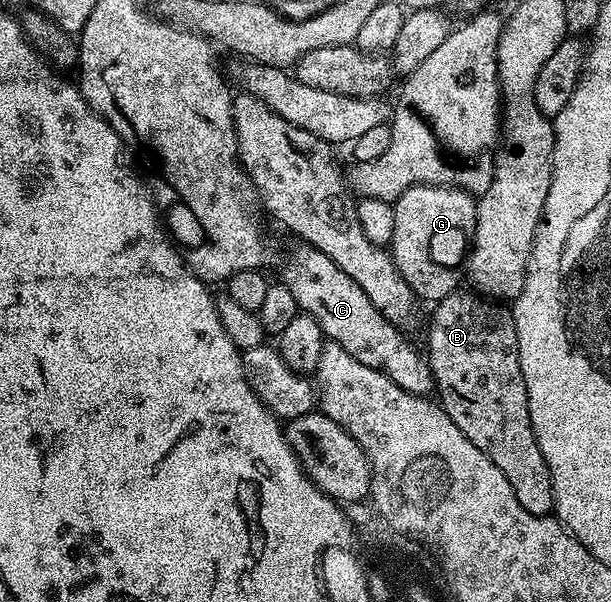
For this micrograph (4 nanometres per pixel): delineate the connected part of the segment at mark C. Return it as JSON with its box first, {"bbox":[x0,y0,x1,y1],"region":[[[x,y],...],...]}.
{"bbox":[280,244,434,396],"region":[[[298,244],[298,247],[287,256],[286,263],[282,266],[280,280],[292,292],[292,296],[296,296],[299,311],[303,314],[311,314],[320,324],[323,335],[329,341],[340,344],[340,348],[344,348],[344,352],[348,352],[348,356],[356,356],[356,360],[360,360],[360,364],[368,364],[368,368],[376,368],[376,372],[384,372],[384,376],[388,376],[388,380],[392,380],[400,388],[404,388],[404,392],[426,396],[434,390],[434,377],[423,351],[414,350],[413,344],[402,335],[403,331],[399,327],[393,326],[379,312],[376,304],[372,304],[372,300],[368,300],[364,288],[360,288],[360,284],[356,284],[356,280],[352,280],[352,276],[348,276],[348,272],[336,268],[336,264],[332,264],[332,260],[328,260],[328,256],[324,256],[324,252],[305,244]]]}

